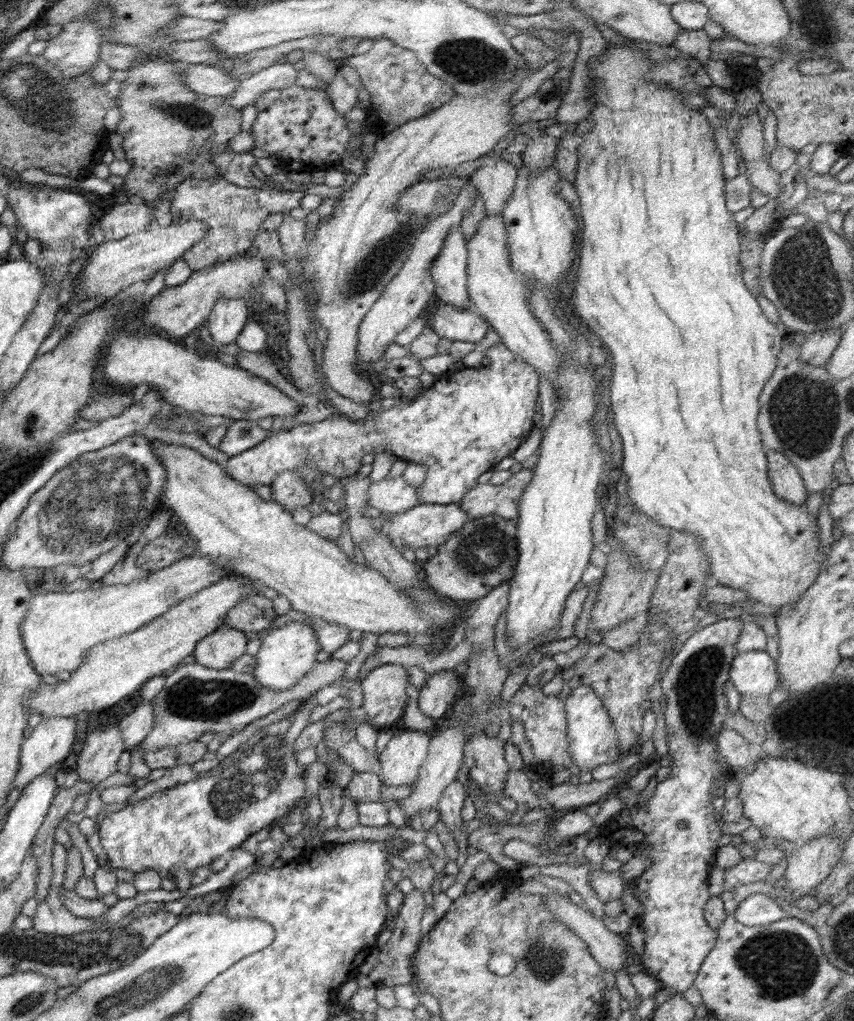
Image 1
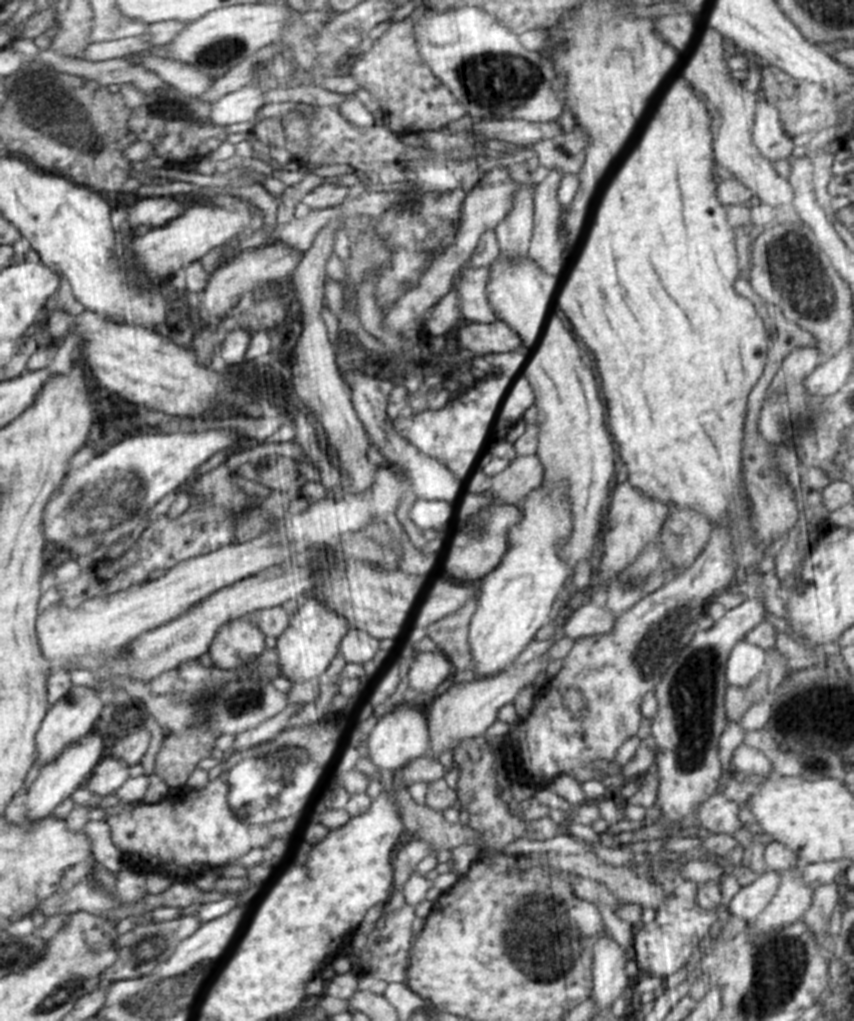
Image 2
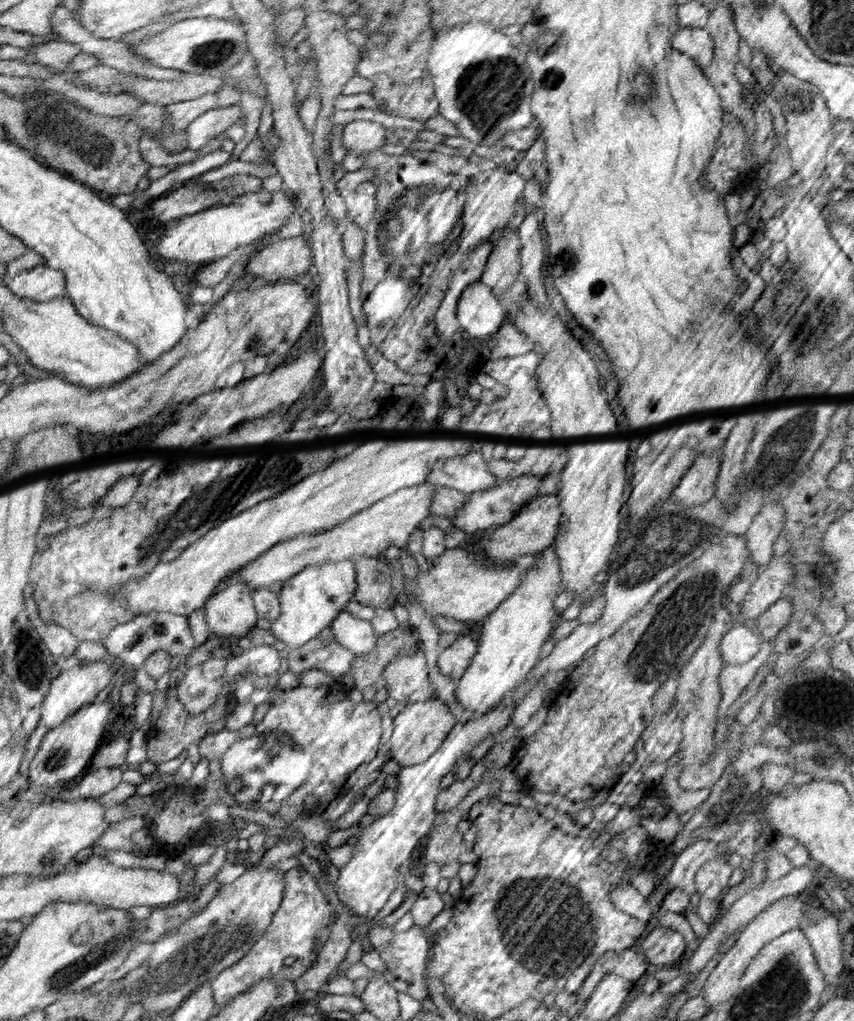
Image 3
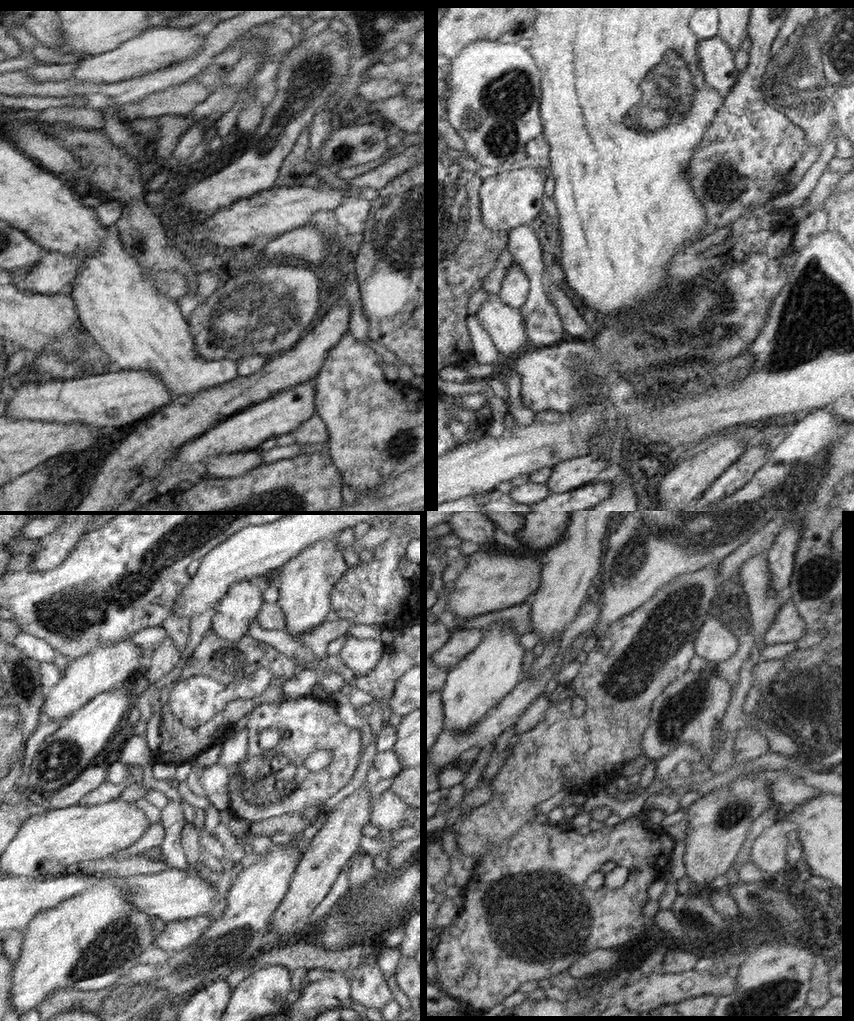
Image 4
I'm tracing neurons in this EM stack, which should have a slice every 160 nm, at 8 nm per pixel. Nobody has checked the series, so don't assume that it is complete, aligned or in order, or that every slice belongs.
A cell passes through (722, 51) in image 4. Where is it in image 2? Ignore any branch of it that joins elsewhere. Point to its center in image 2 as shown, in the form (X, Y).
(680, 33)

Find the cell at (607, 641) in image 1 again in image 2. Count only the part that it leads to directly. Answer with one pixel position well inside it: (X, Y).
(592, 620)

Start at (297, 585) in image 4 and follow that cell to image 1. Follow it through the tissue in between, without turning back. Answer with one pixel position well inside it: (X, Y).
(287, 654)

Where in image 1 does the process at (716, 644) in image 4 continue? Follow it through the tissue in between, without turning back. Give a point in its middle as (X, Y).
(754, 673)

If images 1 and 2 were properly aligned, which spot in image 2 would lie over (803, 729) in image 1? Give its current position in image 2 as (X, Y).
(800, 728)

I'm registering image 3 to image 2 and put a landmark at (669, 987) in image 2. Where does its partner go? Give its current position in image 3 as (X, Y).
(672, 986)

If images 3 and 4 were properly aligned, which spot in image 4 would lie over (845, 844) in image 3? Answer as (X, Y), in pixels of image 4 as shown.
(834, 844)

